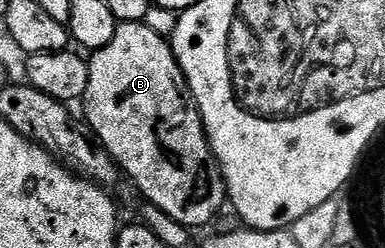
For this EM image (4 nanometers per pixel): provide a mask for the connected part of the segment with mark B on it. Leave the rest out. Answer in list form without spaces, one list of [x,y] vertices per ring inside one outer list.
[[[117,23],[114,38],[91,53],[88,73],[90,82],[86,82],[82,101],[83,119],[92,129],[100,147],[112,155],[121,173],[136,183],[137,190],[144,195],[147,203],[174,218],[174,222],[185,224],[189,230],[210,223],[219,214],[220,207],[223,204],[225,207],[228,188],[171,43],[150,30],[146,23]]]

